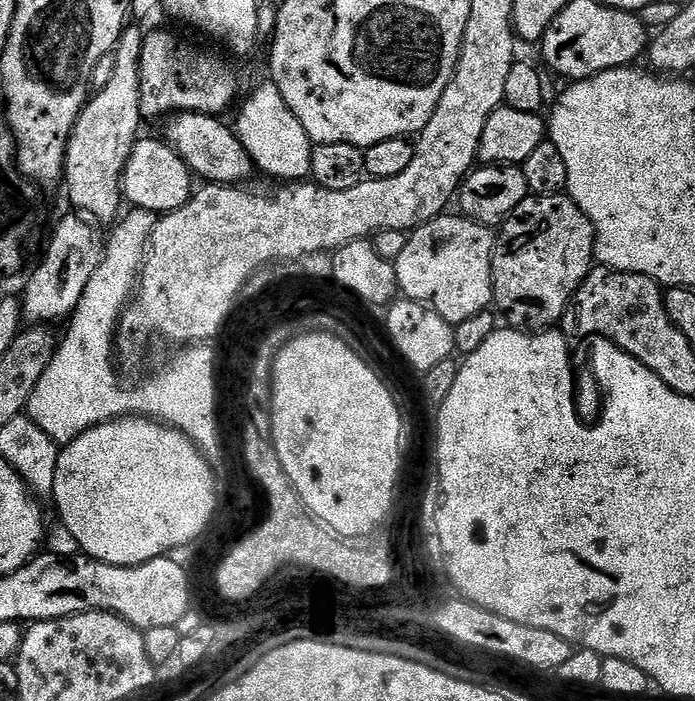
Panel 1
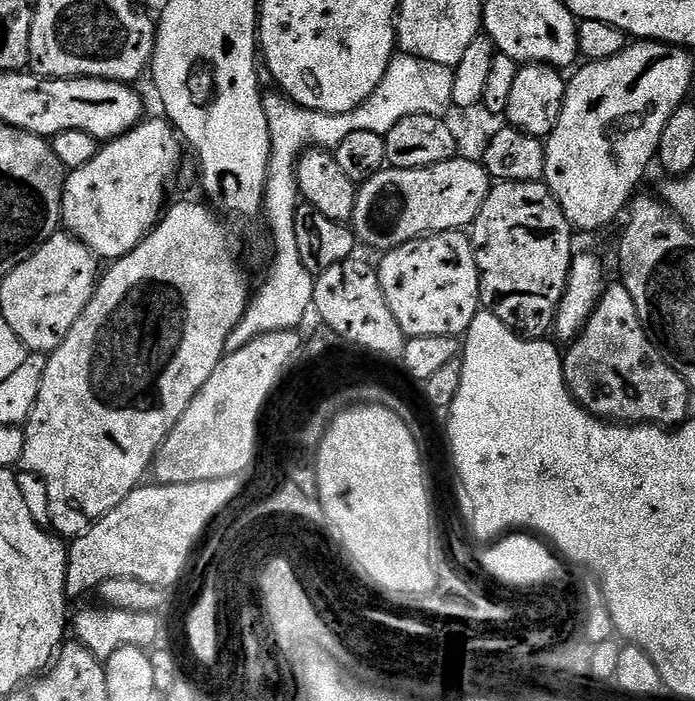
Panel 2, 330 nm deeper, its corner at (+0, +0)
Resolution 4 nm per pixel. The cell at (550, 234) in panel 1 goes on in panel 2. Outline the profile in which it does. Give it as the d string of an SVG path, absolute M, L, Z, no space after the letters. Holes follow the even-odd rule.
M505 180L493 183L486 202L482 202L482 210L478 210L470 225L470 235L480 271L481 305L495 314L507 328L525 338L547 337L547 332L553 331L556 322L556 308L564 297L574 255L574 229L547 184Z

